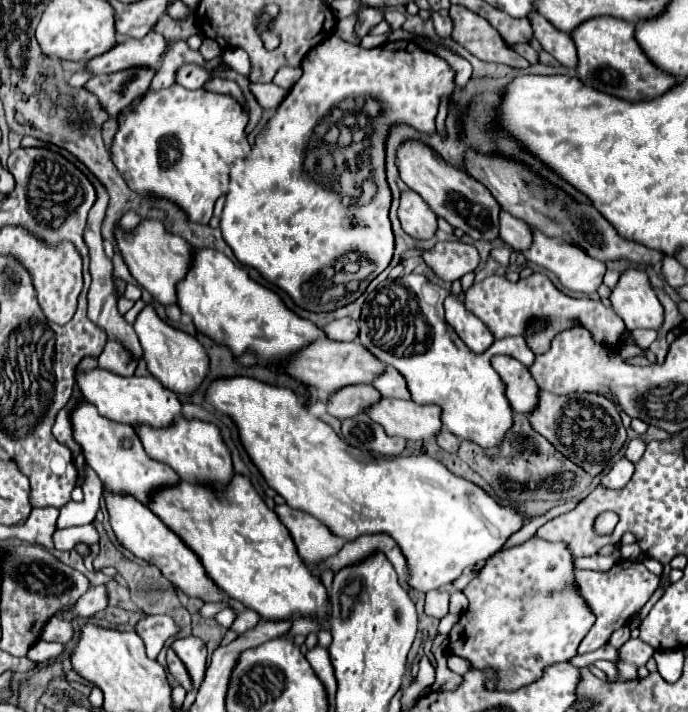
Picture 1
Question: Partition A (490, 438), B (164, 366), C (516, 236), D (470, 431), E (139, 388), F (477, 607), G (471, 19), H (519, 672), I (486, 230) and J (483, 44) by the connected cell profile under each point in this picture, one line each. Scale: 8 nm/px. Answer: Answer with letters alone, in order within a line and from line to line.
A D
B
C
E
F H
G J
I

